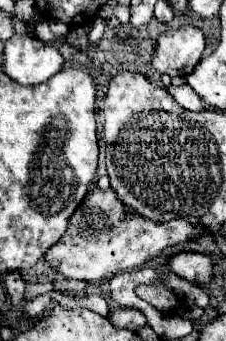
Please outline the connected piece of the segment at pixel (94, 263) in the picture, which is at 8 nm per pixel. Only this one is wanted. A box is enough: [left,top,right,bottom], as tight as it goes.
[45,186,199,280]

